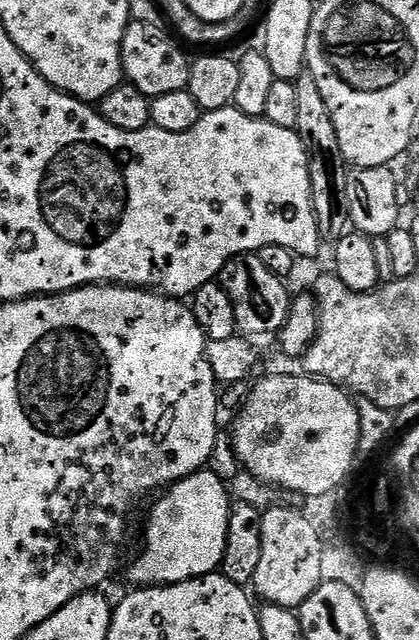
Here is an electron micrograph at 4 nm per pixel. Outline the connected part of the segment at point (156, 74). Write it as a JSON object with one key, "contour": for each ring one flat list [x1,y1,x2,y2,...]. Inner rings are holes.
{"contour":[[135,19,126,28,122,43,122,71,125,79,148,97,185,92,190,86,191,57,182,53,179,41,146,20]]}

